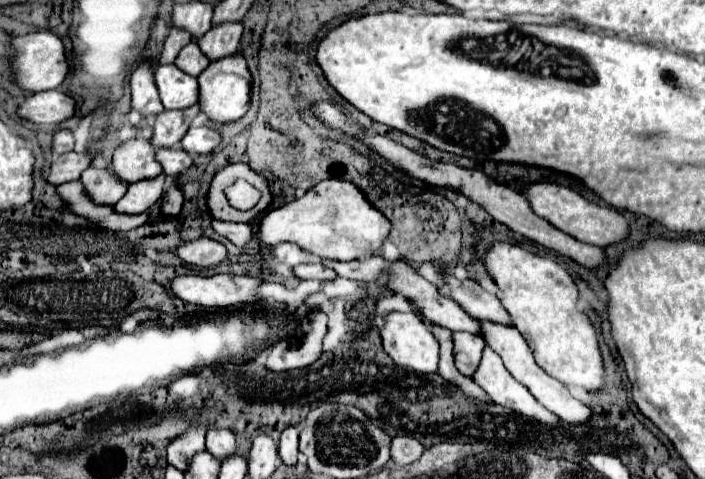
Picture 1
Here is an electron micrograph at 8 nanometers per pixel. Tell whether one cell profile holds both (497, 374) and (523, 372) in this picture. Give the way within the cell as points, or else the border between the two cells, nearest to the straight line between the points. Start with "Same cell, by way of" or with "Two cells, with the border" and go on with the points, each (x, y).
Two cells, with the border (486, 346), (499, 354), (511, 375), (519, 383), (527, 387), (533, 394), (533, 397), (543, 407), (557, 415), (559, 421)

